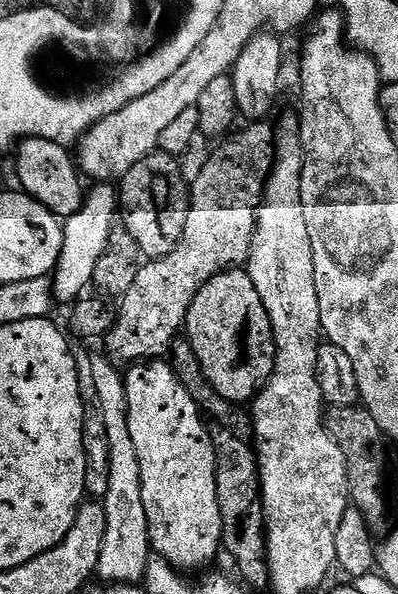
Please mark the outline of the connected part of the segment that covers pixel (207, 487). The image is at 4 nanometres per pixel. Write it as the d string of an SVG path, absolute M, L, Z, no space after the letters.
M166 360L135 363L126 370L127 414L129 435L137 447L137 463L141 467L141 499L145 503L145 519L149 523L151 548L162 560L180 571L203 569L218 553L223 543L221 507L217 503L215 452L208 426L203 426L199 405L179 381Z

